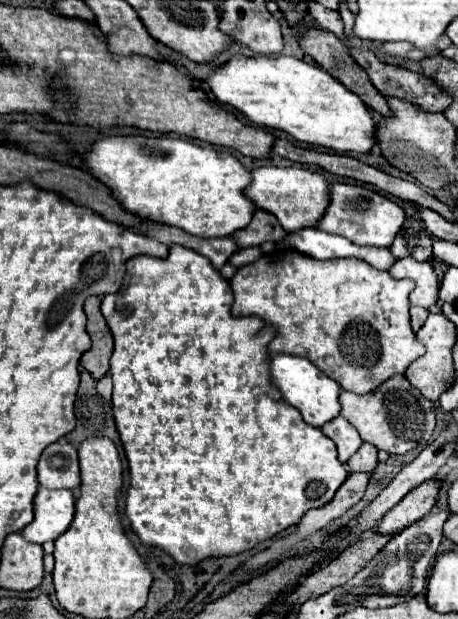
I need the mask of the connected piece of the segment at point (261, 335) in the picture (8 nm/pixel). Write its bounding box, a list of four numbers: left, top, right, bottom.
[102,244,348,564]

